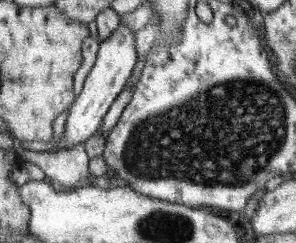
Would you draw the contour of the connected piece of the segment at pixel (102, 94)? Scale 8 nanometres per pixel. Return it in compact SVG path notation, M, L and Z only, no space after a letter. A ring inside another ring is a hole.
M119 25L113 35L100 43L96 55L96 61L85 79L85 84L79 97L74 100L72 107L67 115L63 136L58 139L56 145L49 149L48 153L60 153L68 151L77 145L84 144L98 133L102 125L104 116L109 112L115 99L124 91L128 80L131 77L135 63L137 62L137 53L135 45L135 36L127 25Z

